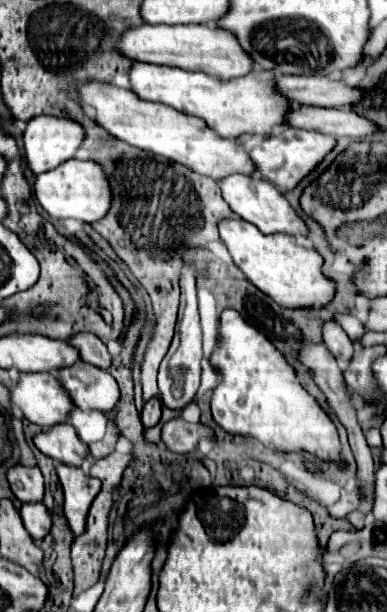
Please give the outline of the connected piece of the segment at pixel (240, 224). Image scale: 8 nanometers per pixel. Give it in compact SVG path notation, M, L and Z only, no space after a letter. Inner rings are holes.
M222 218L218 222L218 232L228 248L234 264L242 270L244 278L254 284L260 292L270 296L282 306L312 306L324 304L334 296L334 284L322 276L322 256L308 246L302 246L296 236L272 234L264 236L254 224L242 218Z

